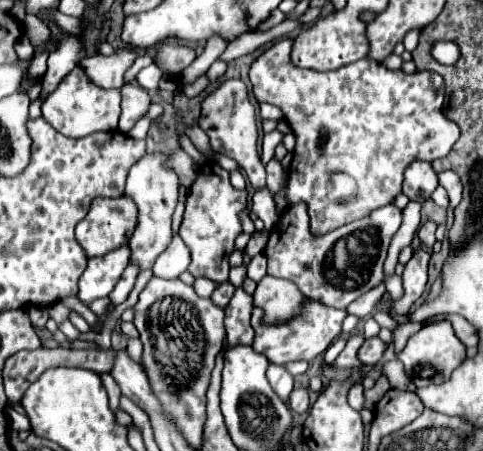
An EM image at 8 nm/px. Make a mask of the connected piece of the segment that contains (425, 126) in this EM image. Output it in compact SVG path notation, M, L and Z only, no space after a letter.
M292 39L274 43L252 63L252 93L258 103L280 107L296 137L292 169L288 169L286 183L288 205L306 203L312 233L326 235L346 223L370 215L378 207L394 203L396 195L402 192L404 169L416 159L434 161L448 155L460 129L442 113L444 79L438 73L416 71L406 75L400 69L390 71L382 63L370 59L356 61L336 71L316 73L298 69L290 63L290 41Z

